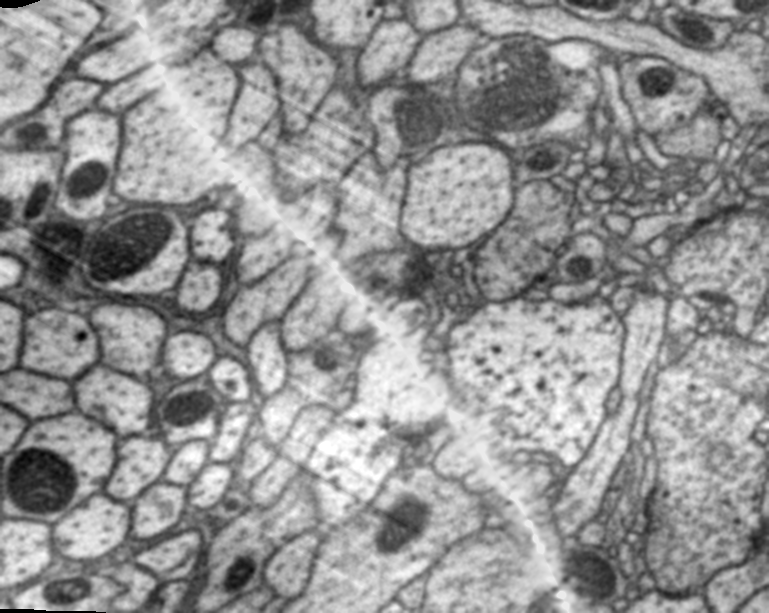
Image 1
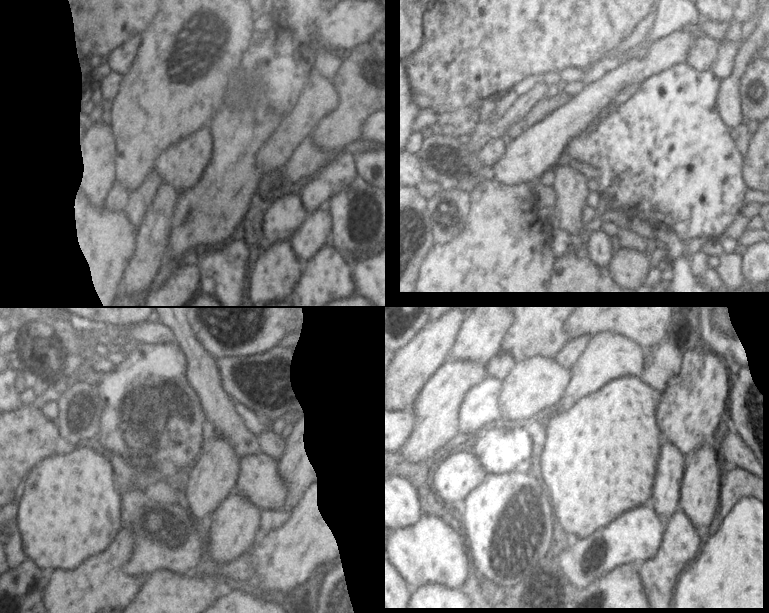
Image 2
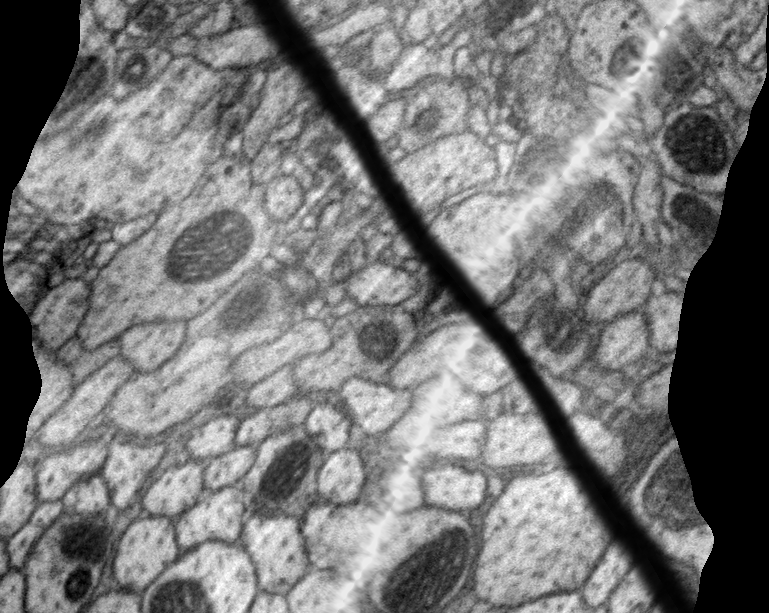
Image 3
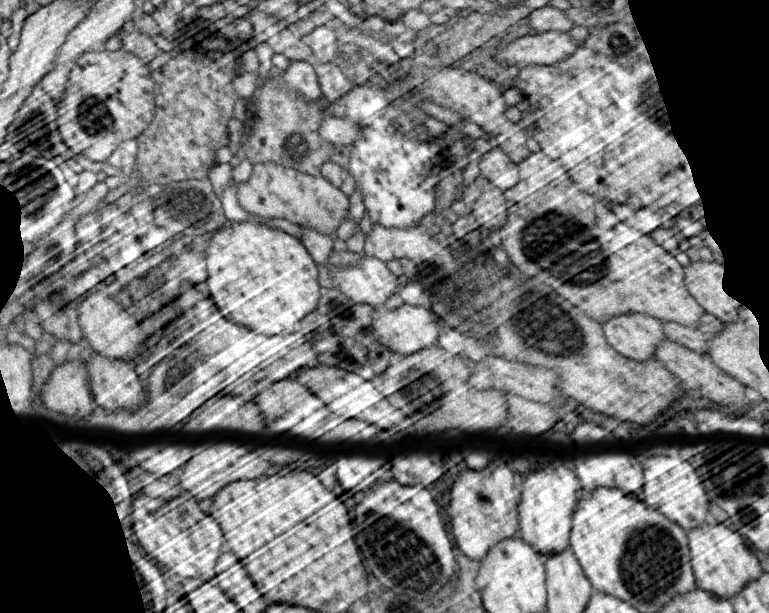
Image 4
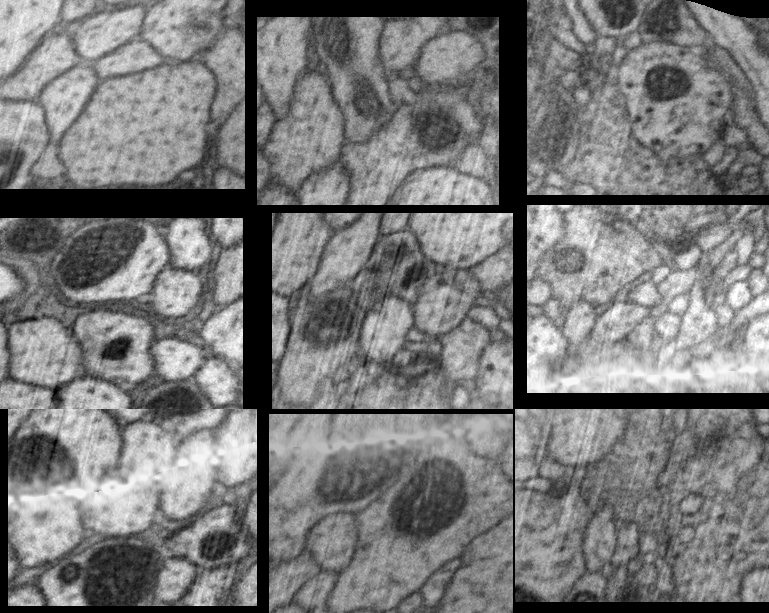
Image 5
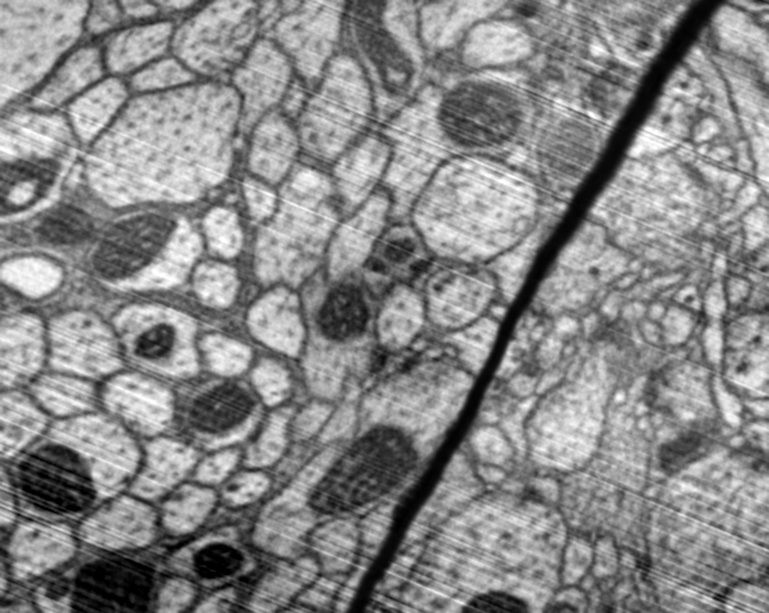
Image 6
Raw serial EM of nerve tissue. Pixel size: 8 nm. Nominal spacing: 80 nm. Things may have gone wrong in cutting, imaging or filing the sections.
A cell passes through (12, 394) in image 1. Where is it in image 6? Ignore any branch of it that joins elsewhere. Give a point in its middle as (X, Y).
(65, 396)

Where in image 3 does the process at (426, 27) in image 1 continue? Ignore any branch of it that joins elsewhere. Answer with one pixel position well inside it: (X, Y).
(672, 320)

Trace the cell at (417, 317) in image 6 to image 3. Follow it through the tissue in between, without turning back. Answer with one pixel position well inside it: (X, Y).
(377, 282)

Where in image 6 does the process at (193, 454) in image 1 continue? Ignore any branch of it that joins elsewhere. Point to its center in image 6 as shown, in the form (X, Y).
(219, 467)

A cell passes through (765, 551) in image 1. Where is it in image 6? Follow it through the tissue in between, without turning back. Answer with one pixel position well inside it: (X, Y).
(749, 603)

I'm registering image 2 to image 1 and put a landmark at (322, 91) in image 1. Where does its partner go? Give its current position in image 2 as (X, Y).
(205, 609)

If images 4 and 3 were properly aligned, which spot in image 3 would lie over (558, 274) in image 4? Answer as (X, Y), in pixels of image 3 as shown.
(224, 265)

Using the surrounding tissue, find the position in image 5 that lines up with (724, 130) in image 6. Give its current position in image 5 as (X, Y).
(750, 136)

